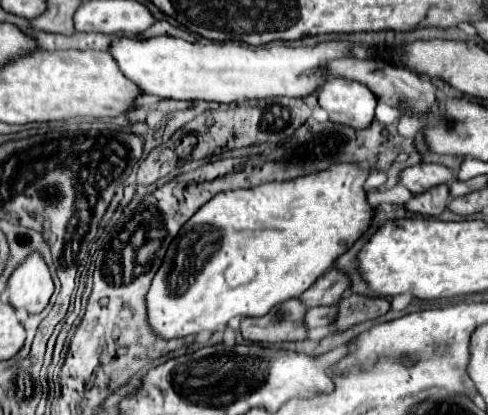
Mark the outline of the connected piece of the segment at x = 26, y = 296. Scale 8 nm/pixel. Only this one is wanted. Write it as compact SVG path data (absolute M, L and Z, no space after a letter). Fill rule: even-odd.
M31 253L9 277L9 303L13 309L41 313L53 295L49 267L39 253Z

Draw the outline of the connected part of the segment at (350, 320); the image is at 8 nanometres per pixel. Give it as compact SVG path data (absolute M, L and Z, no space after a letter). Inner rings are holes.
M345 295L339 303L339 315L333 323L337 331L345 331L361 321L377 319L391 309L389 301L383 297L367 297L367 295Z

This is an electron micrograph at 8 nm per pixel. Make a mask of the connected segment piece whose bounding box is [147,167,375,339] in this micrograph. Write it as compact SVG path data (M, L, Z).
M333 167L325 169L321 173L313 173L309 177L297 177L293 181L273 181L273 183L265 183L253 189L237 189L237 191L223 191L217 193L211 201L207 201L179 231L177 239L169 245L167 255L163 259L161 269L157 271L151 289L147 293L147 315L149 315L149 325L153 327L153 331L165 339L173 339L173 337L187 337L187 335L195 335L201 331L211 331L215 333L219 327L225 327L229 323L229 319L233 317L261 317L265 313L271 311L271 307L279 305L281 301L299 297L301 293L305 293L327 269L331 269L331 265L335 263L337 257L341 257L367 229L371 219L375 217L375 209L369 205L367 201L367 193L365 189L353 189L353 185L335 185L333 181Z

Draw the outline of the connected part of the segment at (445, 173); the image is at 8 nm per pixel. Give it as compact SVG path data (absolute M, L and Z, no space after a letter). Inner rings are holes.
M421 163L401 173L401 185L405 185L411 193L425 193L437 185L449 185L451 181L457 181L457 175L437 163Z

